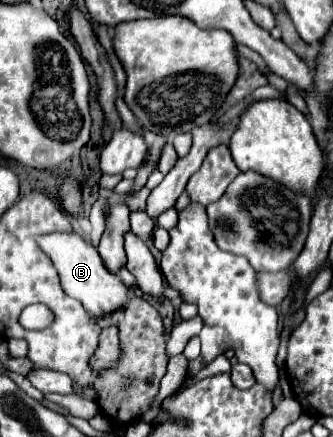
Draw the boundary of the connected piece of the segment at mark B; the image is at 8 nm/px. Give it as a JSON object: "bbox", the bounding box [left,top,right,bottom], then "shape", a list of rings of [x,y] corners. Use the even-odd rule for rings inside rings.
{"bbox":[36,233,130,319],"shape":[[[48,233],[48,235],[40,235],[36,241],[40,249],[52,259],[66,295],[78,299],[88,313],[102,319],[106,315],[124,311],[128,307],[130,301],[128,287],[122,283],[118,275],[106,269],[98,251],[88,241],[84,241],[78,233]]]}

